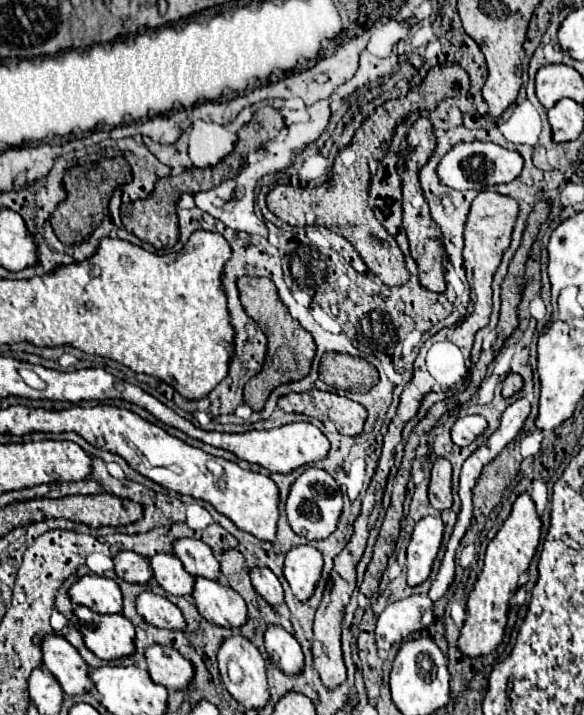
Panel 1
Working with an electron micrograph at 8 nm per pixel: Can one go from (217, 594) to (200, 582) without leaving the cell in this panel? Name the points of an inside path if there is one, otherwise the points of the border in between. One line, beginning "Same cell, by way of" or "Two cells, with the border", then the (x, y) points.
Same cell, by way of (209, 587)

